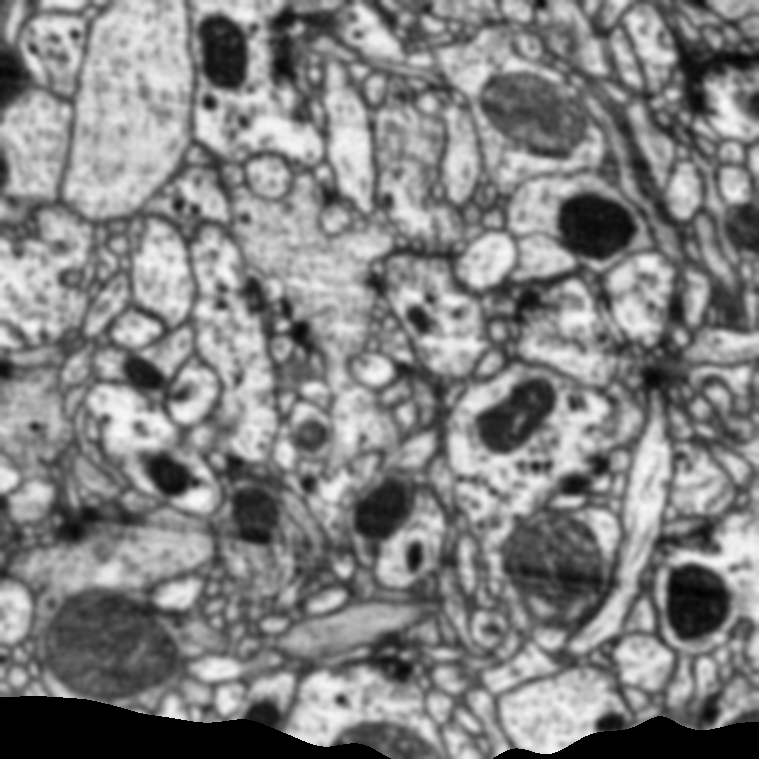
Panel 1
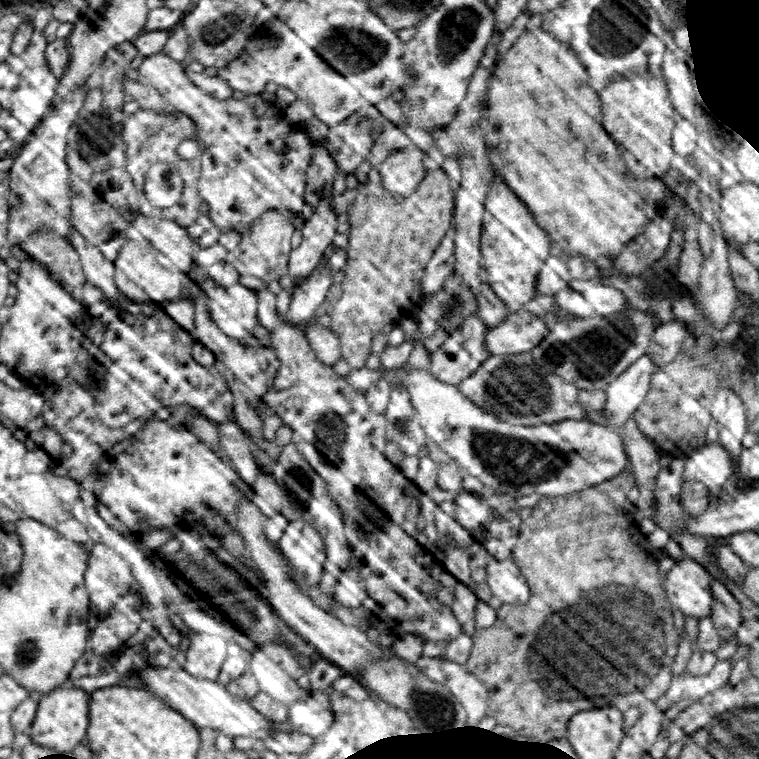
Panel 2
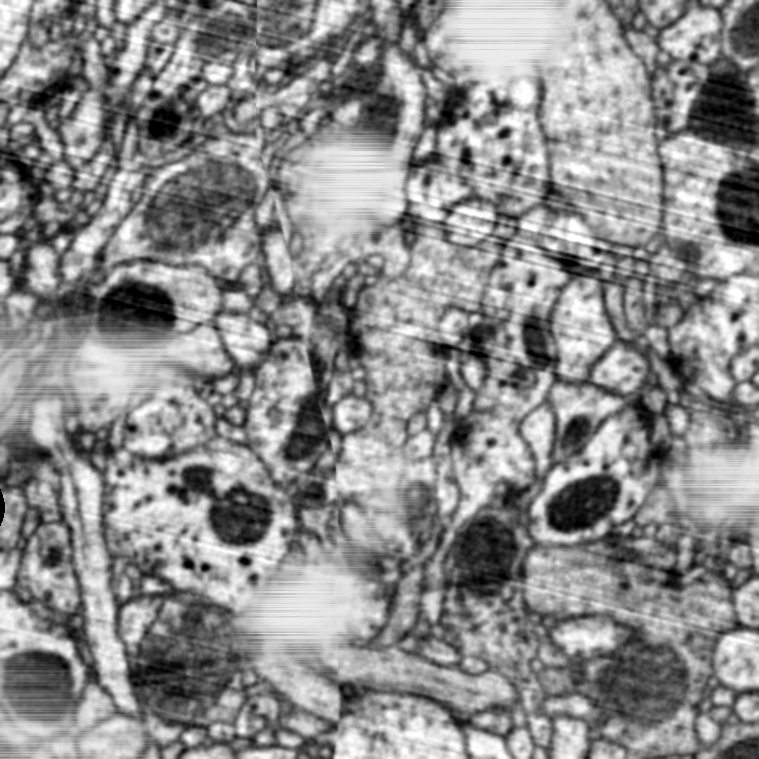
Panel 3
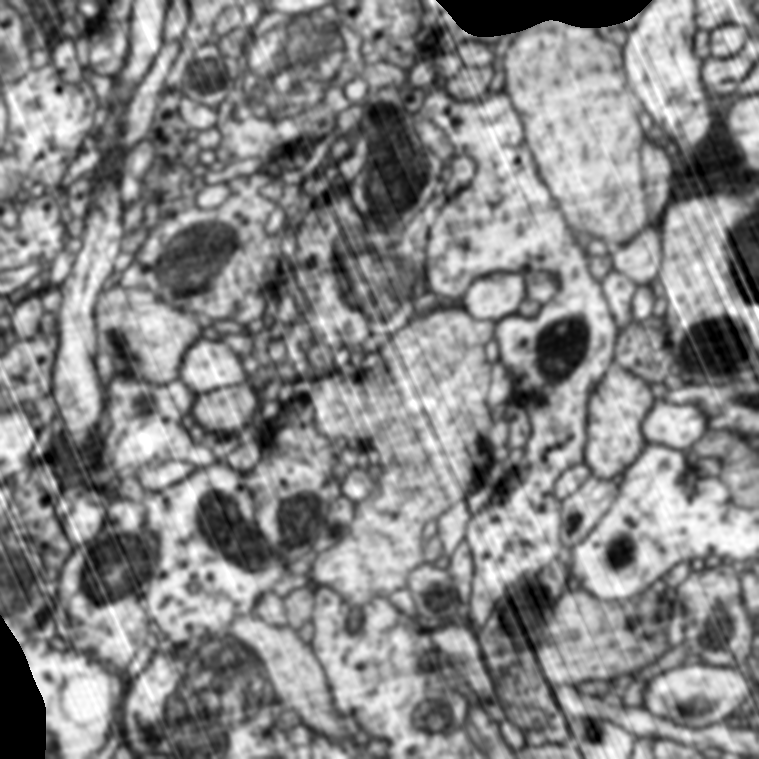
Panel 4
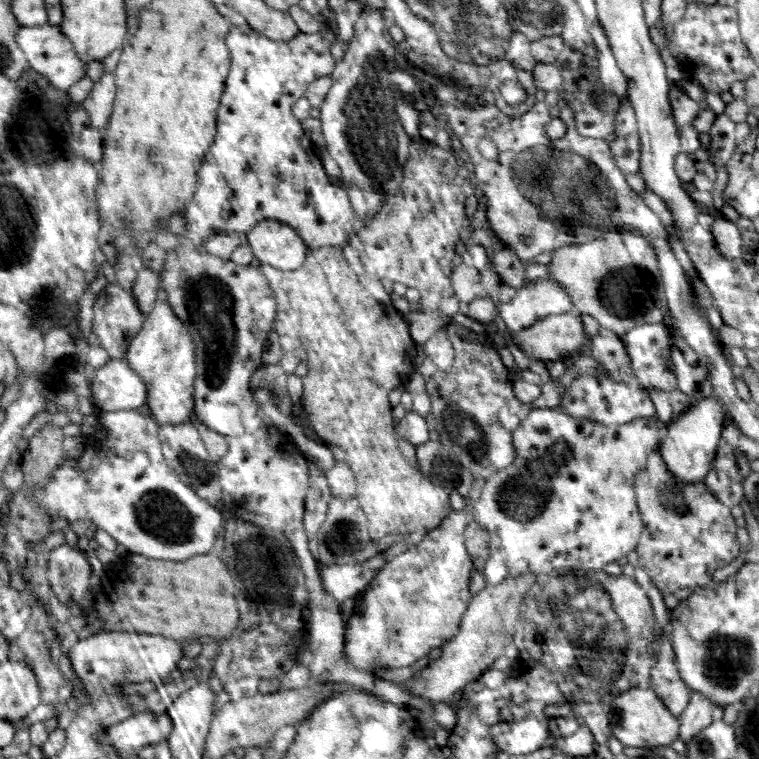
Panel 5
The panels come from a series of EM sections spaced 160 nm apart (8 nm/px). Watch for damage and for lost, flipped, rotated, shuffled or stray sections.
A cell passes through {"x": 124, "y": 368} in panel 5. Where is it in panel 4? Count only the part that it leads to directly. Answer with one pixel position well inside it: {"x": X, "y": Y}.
{"x": 680, "y": 427}

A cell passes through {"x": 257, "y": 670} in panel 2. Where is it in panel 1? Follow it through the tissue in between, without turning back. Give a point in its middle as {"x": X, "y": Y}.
{"x": 465, "y": 550}

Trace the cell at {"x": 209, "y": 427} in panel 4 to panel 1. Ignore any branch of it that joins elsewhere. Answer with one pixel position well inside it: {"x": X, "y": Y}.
{"x": 539, "y": 258}

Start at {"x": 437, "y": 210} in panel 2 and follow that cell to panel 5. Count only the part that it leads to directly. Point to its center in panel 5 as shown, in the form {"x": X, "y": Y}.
{"x": 357, "y": 350}

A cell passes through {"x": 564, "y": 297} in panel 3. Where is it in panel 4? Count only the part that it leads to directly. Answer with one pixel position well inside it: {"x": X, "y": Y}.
{"x": 616, "y": 411}

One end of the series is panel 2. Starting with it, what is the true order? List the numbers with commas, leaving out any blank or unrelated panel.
2, 1, 3, 5, 4

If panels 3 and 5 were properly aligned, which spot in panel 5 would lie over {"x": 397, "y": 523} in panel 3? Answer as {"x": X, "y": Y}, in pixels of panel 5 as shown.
{"x": 359, "y": 544}

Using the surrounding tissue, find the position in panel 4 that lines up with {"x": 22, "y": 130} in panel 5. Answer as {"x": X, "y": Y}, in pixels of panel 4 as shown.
{"x": 732, "y": 163}

